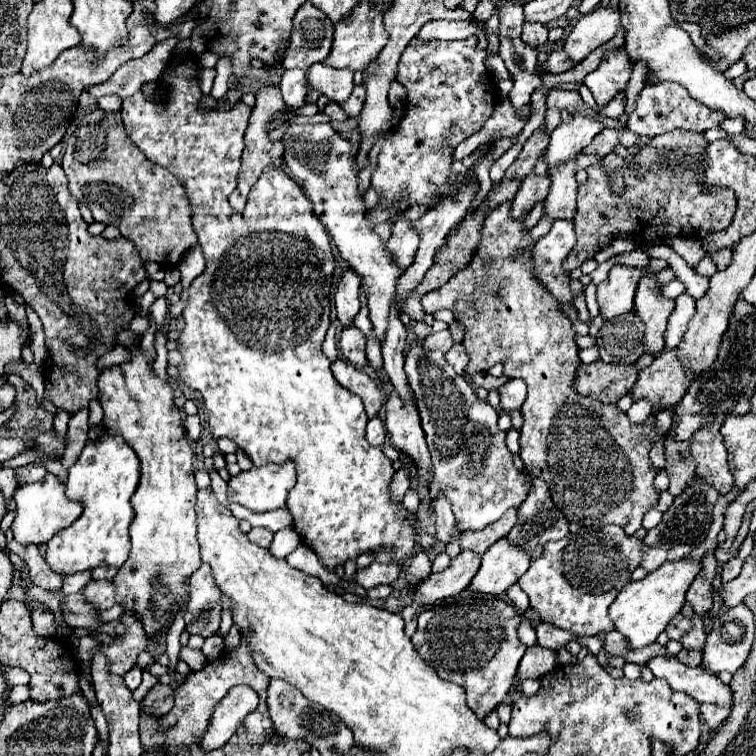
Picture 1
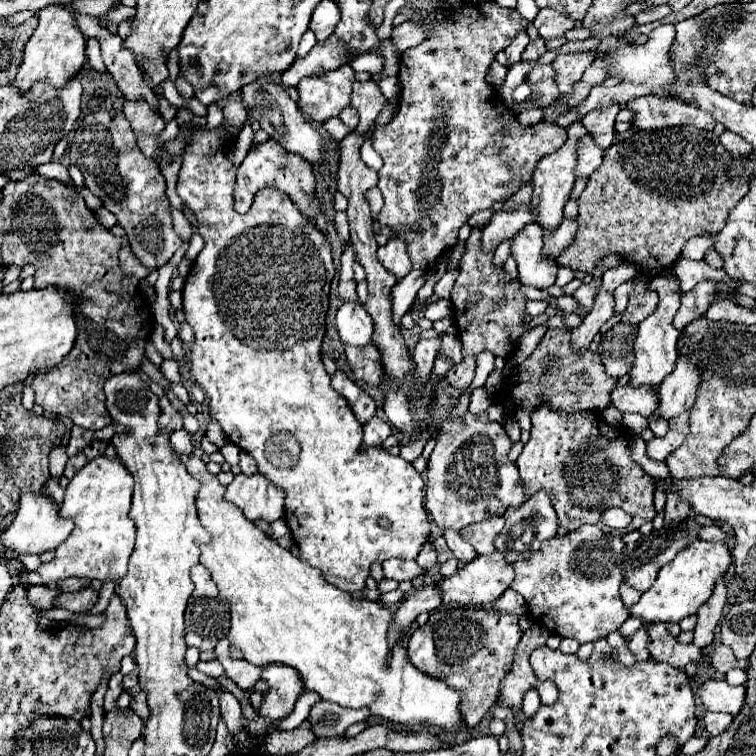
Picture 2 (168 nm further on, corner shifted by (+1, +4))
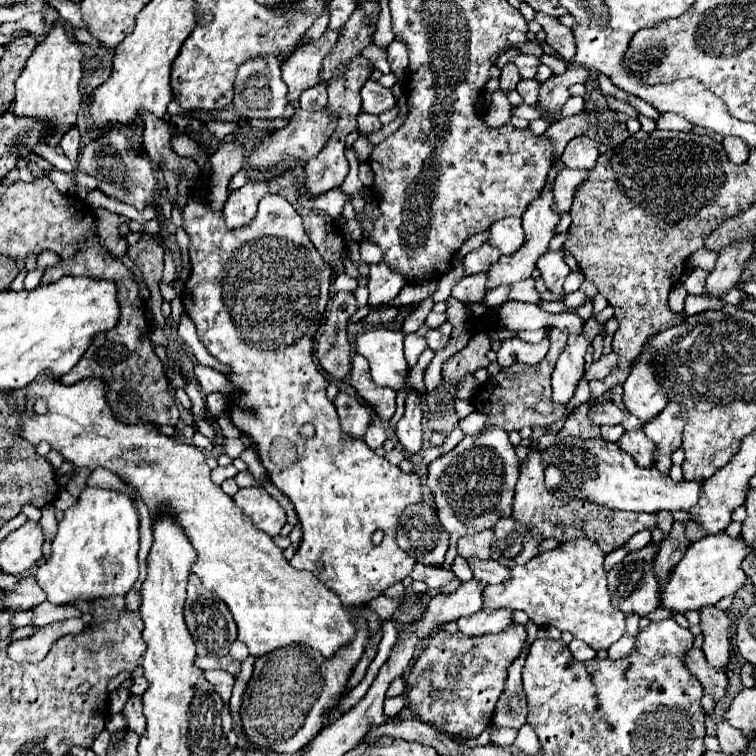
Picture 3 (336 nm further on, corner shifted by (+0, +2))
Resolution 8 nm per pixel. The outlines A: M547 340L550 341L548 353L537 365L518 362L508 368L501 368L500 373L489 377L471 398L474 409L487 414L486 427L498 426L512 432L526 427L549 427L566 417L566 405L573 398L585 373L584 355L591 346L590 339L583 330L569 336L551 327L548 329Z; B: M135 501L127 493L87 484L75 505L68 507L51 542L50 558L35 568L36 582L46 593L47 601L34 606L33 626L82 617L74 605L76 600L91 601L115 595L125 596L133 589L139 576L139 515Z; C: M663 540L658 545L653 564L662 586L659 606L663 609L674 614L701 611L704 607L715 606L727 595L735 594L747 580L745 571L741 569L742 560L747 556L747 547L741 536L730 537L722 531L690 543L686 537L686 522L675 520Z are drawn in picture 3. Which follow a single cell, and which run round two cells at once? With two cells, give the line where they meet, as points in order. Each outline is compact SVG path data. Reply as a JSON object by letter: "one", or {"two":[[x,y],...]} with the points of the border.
{"A":{"two":[[568,335],[565,347],[556,357],[550,378],[551,398],[556,403],[566,404]]},"B":{"two":[[47,601],[49,600],[55,604],[73,603]]},"C":{"two":[[690,543],[680,560],[668,572],[662,586]]}}

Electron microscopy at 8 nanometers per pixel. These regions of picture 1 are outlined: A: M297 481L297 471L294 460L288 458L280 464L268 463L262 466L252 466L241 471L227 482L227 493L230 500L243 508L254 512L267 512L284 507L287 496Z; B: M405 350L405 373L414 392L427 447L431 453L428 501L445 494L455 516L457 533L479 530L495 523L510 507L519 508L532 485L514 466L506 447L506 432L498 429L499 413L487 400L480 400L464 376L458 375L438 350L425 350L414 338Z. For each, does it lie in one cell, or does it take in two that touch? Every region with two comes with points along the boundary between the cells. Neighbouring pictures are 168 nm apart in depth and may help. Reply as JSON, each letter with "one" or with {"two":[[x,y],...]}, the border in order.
{"A":"one","B":"one"}

